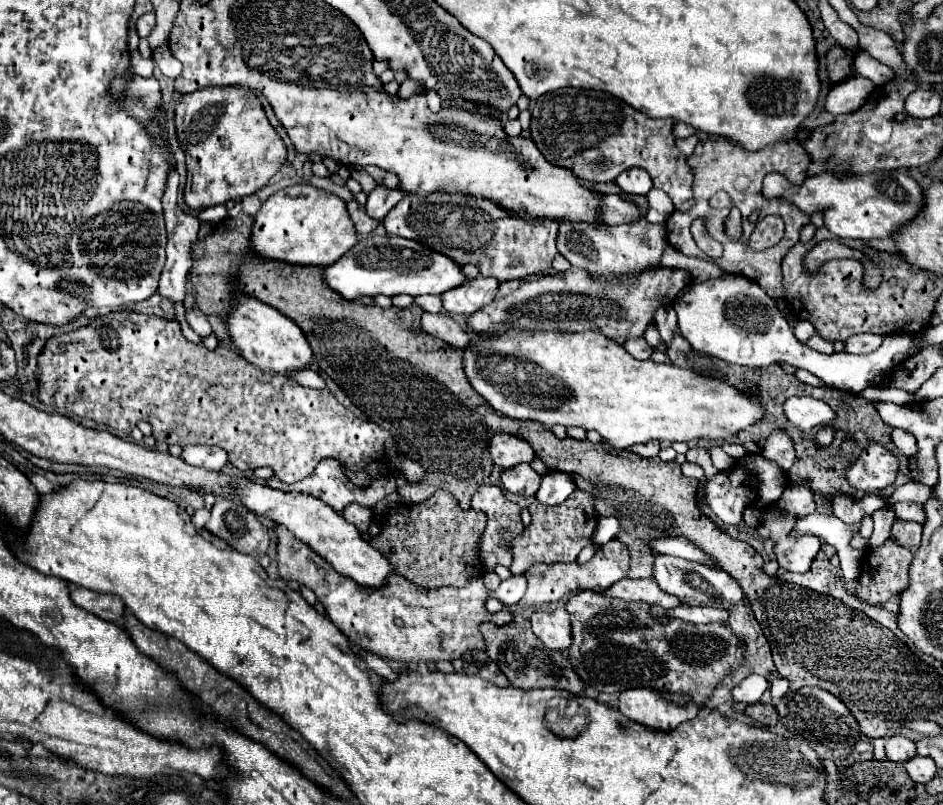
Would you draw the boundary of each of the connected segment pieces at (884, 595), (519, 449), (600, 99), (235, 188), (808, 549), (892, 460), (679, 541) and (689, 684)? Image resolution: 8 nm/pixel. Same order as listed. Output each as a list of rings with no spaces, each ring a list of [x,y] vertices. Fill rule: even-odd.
[[[892,539],[868,551],[864,555],[862,573],[858,577],[854,597],[868,605],[884,605],[908,587],[908,567],[912,561],[912,551],[900,547]],[[872,569],[880,573],[874,573]]]
[[[496,433],[490,443],[490,455],[496,465],[508,469],[518,463],[530,463],[534,459],[534,451],[528,441],[522,441],[510,433]]]
[[[566,87],[536,99],[530,133],[546,161],[566,167],[586,181],[606,183],[630,167],[642,167],[650,173],[654,189],[662,189],[674,201],[676,209],[686,211],[694,205],[692,175],[686,155],[674,145],[672,125],[672,119],[652,119],[610,93]]]
[[[206,87],[184,95],[176,105],[176,131],[186,153],[188,181],[184,201],[190,209],[206,209],[224,205],[230,199],[246,197],[260,191],[286,163],[286,145],[268,123],[258,97],[244,87]]]
[[[784,535],[780,541],[776,541],[776,561],[780,569],[794,571],[794,573],[806,573],[820,549],[820,539],[816,535],[800,535],[793,537]]]
[[[874,445],[850,465],[846,477],[852,487],[860,491],[876,491],[894,483],[898,473],[898,459],[884,447]]]
[[[684,537],[654,539],[650,547],[656,553],[670,553],[670,555],[678,555],[678,557],[684,557],[684,559],[690,559],[690,561],[700,561],[700,563],[706,563],[706,565],[714,565],[712,559],[702,549],[698,549],[692,541],[688,541]]]
[[[584,590],[570,597],[566,611],[572,621],[572,645],[568,657],[574,671],[580,679],[604,693],[624,691],[630,687],[648,687],[668,693],[684,693],[694,699],[694,703],[704,705],[714,687],[732,671],[738,671],[744,663],[746,649],[740,645],[740,639],[734,635],[728,623],[710,623],[696,625],[684,619],[668,617],[668,623],[660,623],[660,615],[652,613],[652,605],[644,601],[624,601],[618,597],[604,597],[592,590]]]

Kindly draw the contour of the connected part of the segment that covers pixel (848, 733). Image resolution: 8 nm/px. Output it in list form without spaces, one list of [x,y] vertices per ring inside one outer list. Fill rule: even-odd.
[[[802,687],[798,691],[788,691],[778,703],[776,703],[780,723],[794,733],[796,737],[816,743],[816,745],[826,745],[826,747],[846,747],[854,749],[856,741],[860,739],[860,725],[854,719],[854,715],[848,711],[848,707],[832,693],[822,691],[818,687]]]

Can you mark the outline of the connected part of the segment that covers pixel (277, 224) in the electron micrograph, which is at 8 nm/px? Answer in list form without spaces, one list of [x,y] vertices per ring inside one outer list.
[[[298,183],[270,195],[254,217],[250,251],[260,259],[292,265],[332,265],[356,245],[356,229],[348,217],[346,203],[324,189]]]

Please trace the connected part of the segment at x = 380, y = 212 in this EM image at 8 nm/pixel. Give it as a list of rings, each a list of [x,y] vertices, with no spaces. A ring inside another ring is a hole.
[[[376,187],[370,195],[368,195],[368,201],[366,201],[366,213],[368,217],[376,219],[376,221],[382,221],[386,217],[386,213],[404,197],[404,193],[400,189],[386,189],[386,187]]]

